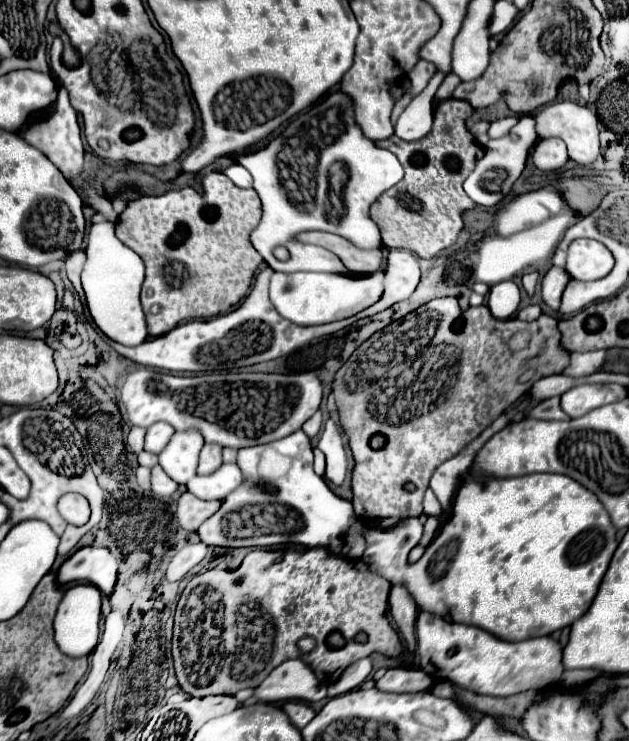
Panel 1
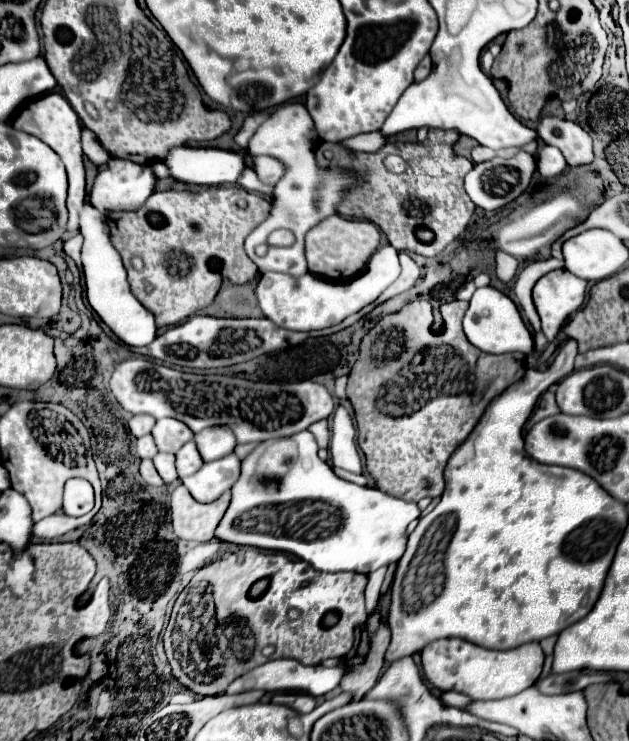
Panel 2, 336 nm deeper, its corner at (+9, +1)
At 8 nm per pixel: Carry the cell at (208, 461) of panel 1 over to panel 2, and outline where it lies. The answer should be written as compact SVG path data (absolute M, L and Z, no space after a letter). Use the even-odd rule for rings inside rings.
M212 426L208 430L202 430L200 434L194 436L194 440L198 444L198 452L204 462L224 458L232 454L236 446L236 438L232 430L228 430L228 426Z

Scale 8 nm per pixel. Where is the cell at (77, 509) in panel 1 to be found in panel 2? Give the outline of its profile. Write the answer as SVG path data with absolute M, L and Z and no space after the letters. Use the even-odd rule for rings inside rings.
M82 478L69 479L65 483L62 510L68 516L84 516L94 506L94 490L90 482Z

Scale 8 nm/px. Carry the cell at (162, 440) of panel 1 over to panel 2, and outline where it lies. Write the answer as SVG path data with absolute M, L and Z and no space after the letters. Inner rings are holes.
M176 418L156 420L156 426L152 428L152 436L160 452L172 452L172 454L194 438L192 430L188 430L188 426L184 426L184 422Z

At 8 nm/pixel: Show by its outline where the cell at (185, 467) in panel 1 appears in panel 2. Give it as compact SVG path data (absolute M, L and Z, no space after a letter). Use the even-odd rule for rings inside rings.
M194 440L186 442L186 444L176 452L176 470L178 470L178 476L180 476L180 478L194 474L196 470L200 470L202 464L204 464L204 462L202 462L198 450L196 450L196 442L194 442Z

